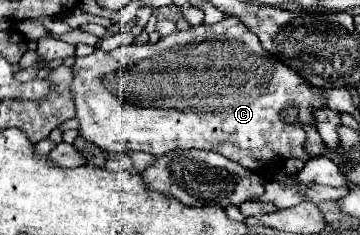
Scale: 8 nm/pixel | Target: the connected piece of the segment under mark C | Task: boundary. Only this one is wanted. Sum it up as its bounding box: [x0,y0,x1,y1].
[70,16,326,172]

